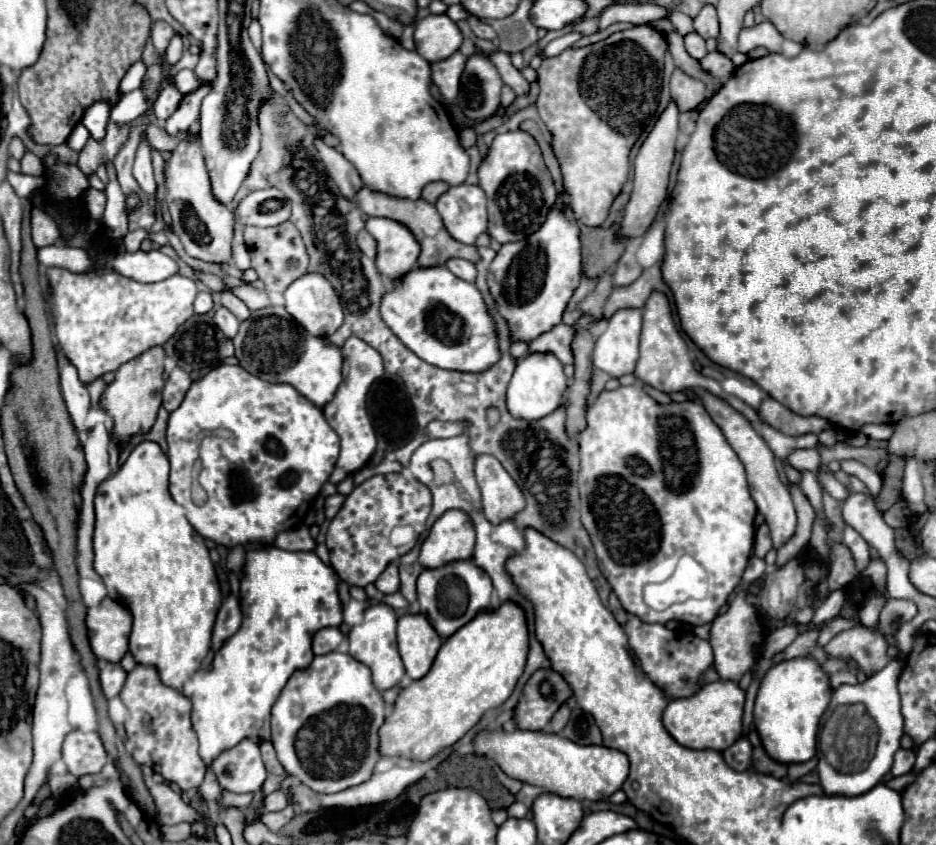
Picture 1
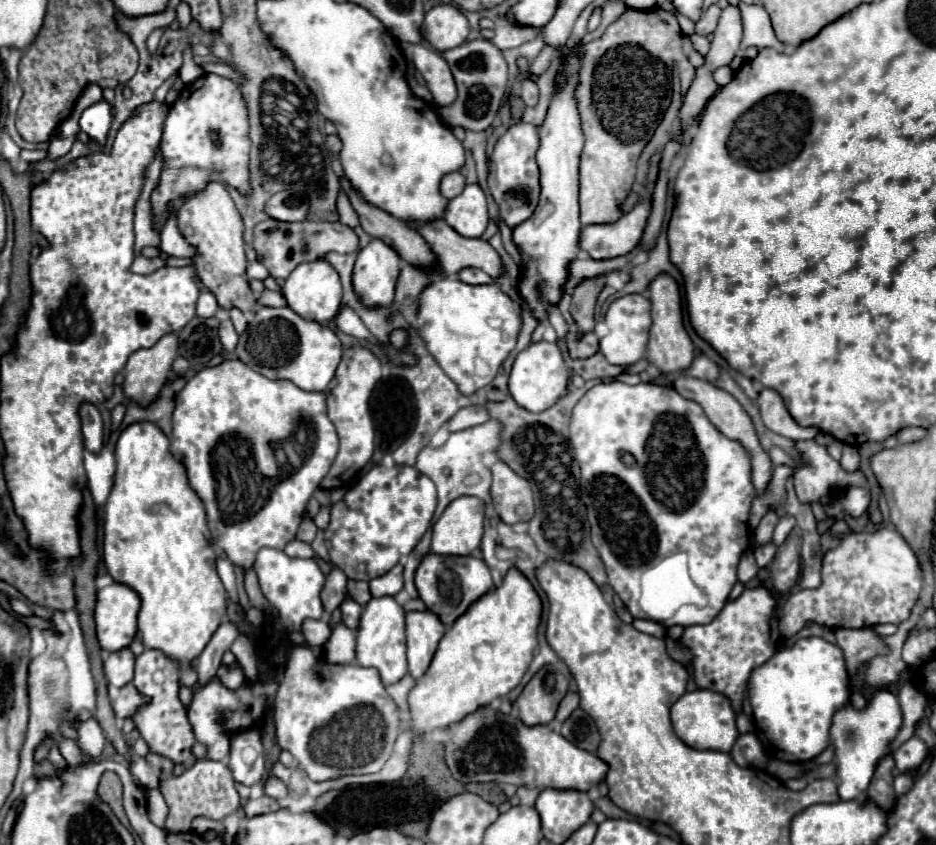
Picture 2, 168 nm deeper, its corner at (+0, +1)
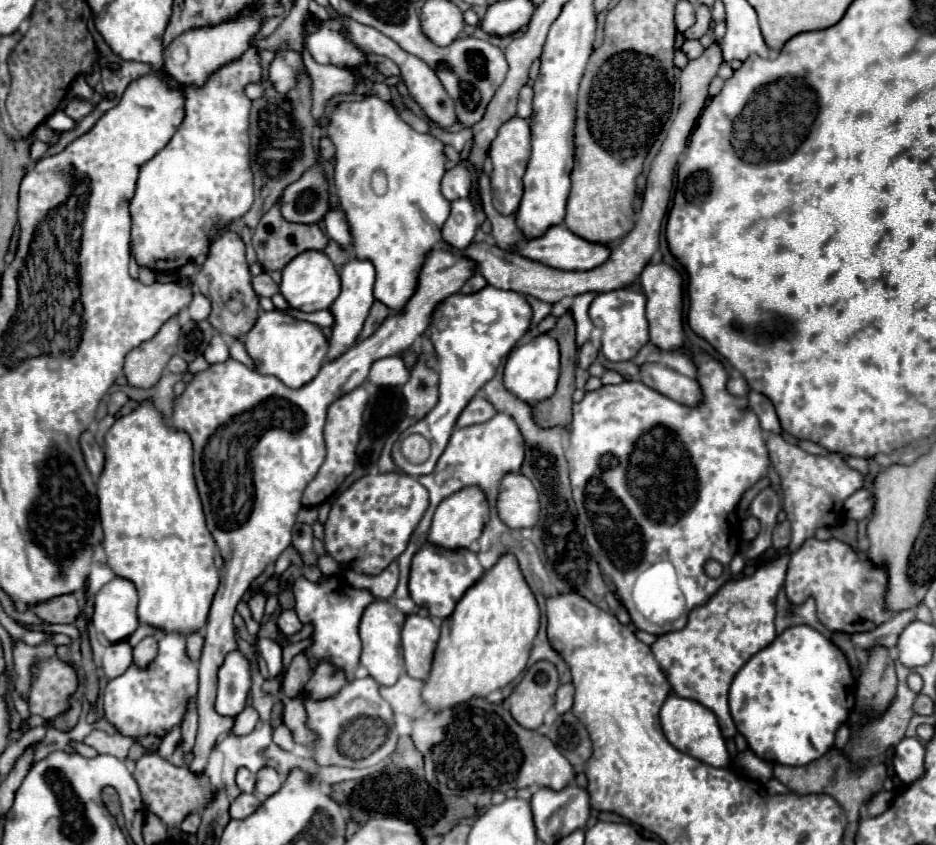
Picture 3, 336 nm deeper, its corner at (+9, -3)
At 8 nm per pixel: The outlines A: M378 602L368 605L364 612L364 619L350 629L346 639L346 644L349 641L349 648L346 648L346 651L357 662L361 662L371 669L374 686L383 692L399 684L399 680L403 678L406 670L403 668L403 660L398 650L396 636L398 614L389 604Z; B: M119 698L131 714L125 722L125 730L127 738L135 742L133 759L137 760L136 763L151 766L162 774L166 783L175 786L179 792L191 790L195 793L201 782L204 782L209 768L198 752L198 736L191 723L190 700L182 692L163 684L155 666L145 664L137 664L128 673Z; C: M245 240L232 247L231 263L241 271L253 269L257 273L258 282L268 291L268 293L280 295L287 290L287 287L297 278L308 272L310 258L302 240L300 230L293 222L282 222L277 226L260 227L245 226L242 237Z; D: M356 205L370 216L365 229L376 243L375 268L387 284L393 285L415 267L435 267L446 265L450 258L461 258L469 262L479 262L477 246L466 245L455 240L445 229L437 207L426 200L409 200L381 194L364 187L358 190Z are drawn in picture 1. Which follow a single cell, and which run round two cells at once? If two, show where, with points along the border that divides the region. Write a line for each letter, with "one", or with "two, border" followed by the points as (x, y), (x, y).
A: one
B: one
C: two, border (241, 243), (248, 249), (251, 268)
D: two, border (370, 217), (389, 217), (402, 223), (410, 231), (420, 247), (416, 257), (416, 266)

